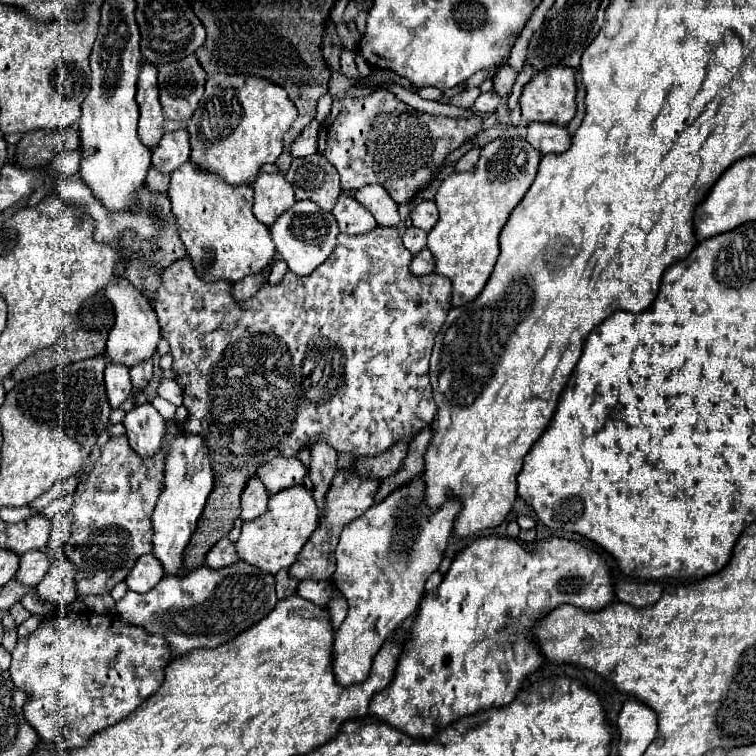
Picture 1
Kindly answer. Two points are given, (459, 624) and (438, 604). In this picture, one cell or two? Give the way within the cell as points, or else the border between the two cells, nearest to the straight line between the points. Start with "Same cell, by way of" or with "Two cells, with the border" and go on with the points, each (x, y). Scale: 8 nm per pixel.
Same cell, by way of (443, 621)

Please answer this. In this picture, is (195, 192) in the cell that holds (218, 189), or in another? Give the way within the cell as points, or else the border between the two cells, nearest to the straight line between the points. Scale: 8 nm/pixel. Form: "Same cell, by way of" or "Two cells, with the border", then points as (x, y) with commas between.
Same cell, by way of (200, 198)

